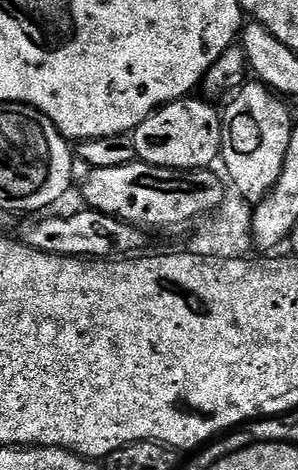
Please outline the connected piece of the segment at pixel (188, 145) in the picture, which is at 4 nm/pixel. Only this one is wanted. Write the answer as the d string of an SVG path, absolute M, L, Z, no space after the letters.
M181 99L169 105L161 105L139 127L132 130L132 152L143 164L177 171L204 171L217 164L222 139L221 114L217 110L215 113L207 105L207 100L192 100Z

